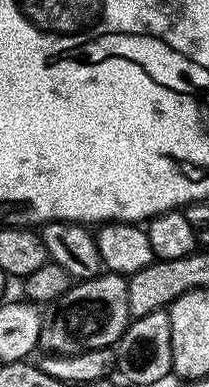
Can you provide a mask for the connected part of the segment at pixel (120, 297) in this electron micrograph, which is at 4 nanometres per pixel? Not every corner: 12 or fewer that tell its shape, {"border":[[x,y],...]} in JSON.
{"border":[[104,271],[43,313],[39,349],[112,348],[129,324],[127,278]]}

